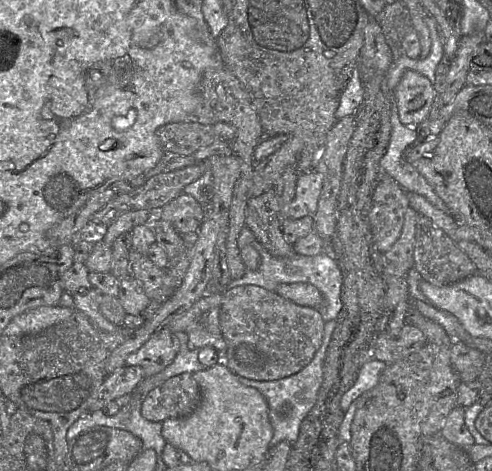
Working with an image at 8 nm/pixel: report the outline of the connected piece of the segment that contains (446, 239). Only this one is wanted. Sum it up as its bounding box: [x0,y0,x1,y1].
[413,215,476,287]

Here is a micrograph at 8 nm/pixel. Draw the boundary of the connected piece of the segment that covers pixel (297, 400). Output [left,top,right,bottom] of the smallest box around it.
[238,320,336,447]

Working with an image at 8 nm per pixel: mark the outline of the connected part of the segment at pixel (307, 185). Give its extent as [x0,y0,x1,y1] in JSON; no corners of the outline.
[286,170,323,219]

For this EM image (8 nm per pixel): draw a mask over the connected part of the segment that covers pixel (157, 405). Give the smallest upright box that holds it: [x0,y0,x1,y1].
[142,372,201,422]

